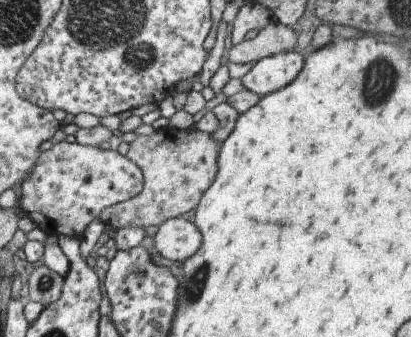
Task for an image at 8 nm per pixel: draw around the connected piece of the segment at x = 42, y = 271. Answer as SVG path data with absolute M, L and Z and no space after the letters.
M35 265L27 278L28 300L41 304L46 308L60 298L63 277L46 266Z

